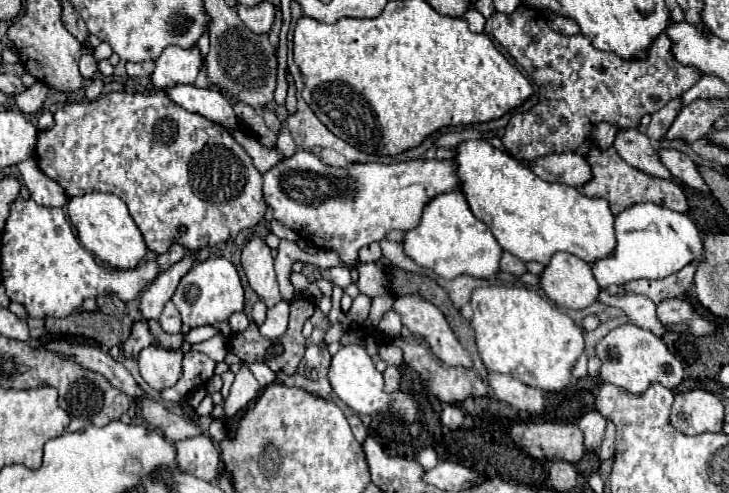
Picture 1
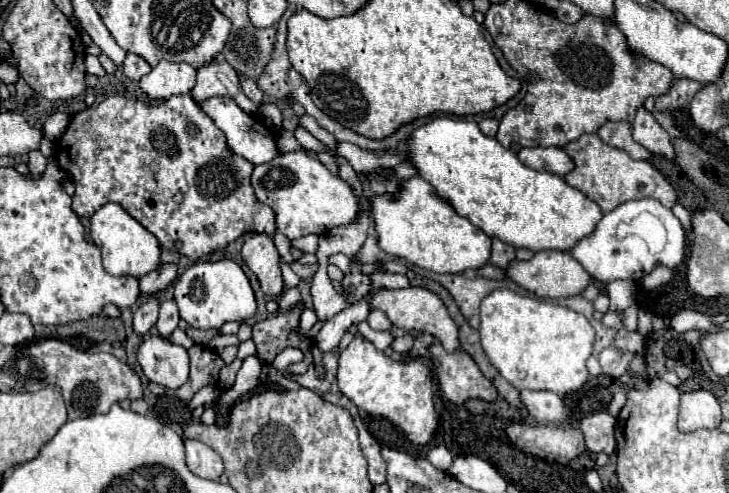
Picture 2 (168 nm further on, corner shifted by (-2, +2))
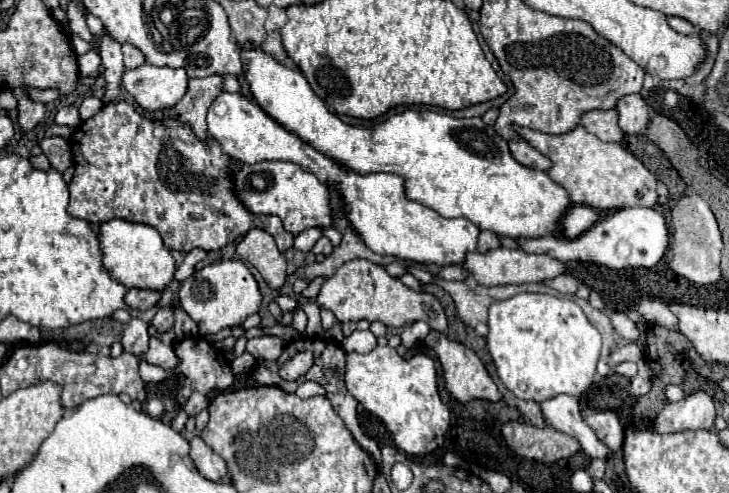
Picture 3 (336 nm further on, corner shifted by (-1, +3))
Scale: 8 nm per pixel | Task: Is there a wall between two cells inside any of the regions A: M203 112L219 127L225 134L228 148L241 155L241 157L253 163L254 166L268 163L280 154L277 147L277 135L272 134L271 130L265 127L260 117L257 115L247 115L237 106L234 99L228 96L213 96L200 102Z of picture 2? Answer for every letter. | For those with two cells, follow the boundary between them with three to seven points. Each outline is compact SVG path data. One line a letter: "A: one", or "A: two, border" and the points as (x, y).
A: one

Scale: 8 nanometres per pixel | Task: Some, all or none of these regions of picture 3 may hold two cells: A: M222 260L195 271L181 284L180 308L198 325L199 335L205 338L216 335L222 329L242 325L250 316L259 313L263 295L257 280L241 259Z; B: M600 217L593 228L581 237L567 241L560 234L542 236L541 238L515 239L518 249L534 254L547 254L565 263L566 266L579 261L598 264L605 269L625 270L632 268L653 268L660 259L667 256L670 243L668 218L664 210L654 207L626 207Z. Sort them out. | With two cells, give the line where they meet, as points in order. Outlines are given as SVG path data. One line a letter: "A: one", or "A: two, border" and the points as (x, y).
A: one
B: one

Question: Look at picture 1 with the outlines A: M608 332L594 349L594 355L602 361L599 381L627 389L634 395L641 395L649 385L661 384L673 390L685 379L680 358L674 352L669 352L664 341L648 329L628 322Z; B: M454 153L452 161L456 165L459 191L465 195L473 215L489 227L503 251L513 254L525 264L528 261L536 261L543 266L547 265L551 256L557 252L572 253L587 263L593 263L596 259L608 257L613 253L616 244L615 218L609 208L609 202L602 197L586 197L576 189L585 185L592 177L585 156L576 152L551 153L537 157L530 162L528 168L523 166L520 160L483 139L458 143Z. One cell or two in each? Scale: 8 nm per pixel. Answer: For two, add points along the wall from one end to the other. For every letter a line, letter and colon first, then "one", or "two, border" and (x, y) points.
A: one
B: two, border (527, 168), (530, 168), (545, 180), (562, 182), (575, 188)

